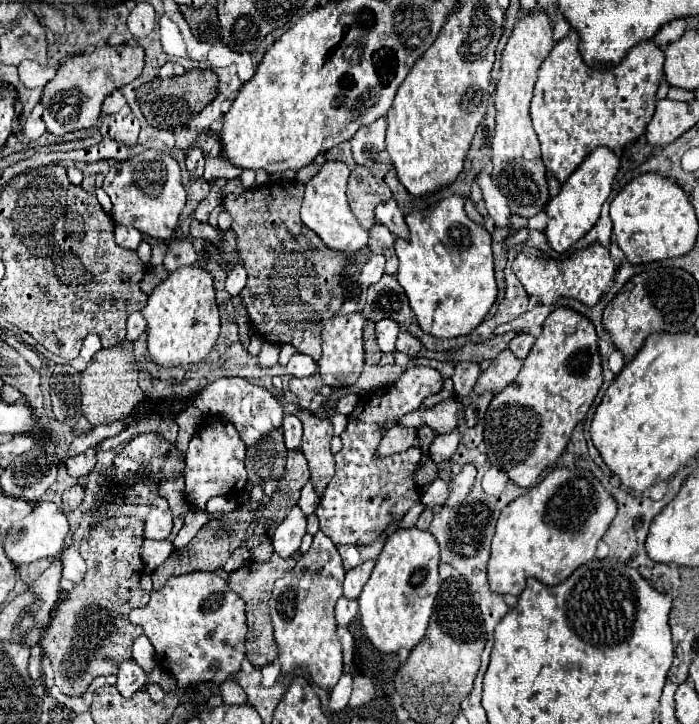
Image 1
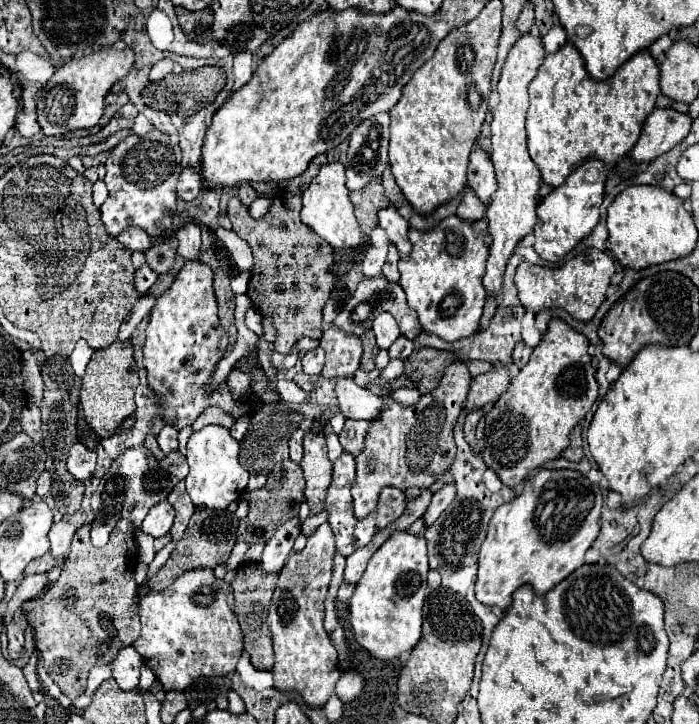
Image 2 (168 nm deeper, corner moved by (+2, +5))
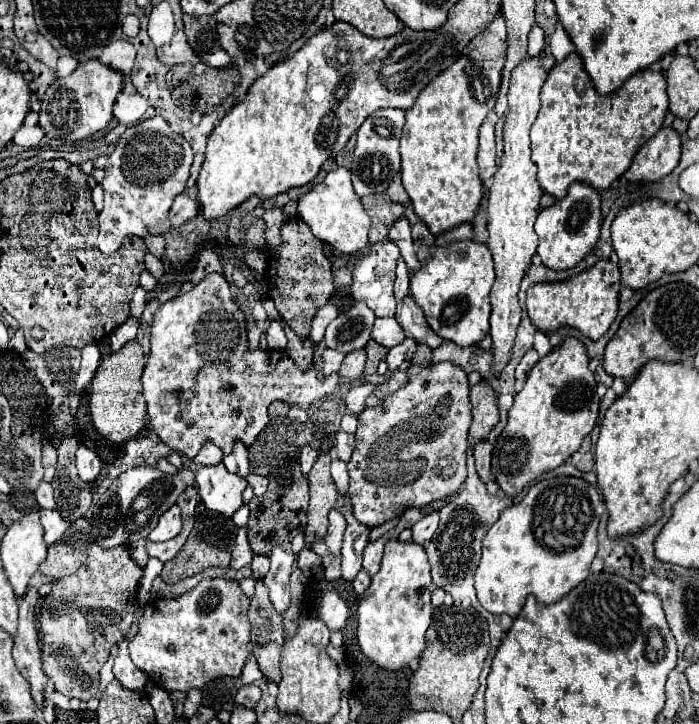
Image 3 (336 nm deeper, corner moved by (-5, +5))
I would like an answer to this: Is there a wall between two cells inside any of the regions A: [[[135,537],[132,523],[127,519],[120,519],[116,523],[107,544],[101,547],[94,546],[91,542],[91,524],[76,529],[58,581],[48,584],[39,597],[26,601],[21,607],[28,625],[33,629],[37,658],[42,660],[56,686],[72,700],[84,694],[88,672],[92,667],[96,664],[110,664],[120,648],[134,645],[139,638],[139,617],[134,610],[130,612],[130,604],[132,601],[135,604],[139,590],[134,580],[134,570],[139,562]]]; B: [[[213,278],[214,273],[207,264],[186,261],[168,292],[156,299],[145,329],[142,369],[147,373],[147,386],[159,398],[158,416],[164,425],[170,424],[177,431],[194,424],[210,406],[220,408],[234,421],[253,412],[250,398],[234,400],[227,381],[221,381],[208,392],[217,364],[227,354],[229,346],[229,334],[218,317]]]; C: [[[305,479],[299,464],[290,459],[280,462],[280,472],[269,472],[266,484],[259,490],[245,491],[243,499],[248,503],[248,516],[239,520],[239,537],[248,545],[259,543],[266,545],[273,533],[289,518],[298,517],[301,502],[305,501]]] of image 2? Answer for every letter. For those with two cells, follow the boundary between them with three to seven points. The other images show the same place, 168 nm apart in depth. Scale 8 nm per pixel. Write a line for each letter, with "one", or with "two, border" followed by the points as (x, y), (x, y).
A: one
B: one
C: one

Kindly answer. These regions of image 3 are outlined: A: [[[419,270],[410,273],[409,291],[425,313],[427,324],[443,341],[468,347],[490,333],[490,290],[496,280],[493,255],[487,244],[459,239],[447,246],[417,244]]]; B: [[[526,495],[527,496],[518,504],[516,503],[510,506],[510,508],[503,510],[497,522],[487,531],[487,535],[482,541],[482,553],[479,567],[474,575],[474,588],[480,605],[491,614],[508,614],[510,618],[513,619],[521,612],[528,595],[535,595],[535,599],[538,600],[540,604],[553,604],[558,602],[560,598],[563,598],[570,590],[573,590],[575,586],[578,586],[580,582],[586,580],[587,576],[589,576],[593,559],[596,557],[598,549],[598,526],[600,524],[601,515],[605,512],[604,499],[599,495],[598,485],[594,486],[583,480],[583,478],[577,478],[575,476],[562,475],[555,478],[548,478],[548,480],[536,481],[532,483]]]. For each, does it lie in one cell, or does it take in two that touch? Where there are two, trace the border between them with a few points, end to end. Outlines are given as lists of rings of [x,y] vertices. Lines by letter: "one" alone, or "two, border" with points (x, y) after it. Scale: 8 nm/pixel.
A: one
B: one

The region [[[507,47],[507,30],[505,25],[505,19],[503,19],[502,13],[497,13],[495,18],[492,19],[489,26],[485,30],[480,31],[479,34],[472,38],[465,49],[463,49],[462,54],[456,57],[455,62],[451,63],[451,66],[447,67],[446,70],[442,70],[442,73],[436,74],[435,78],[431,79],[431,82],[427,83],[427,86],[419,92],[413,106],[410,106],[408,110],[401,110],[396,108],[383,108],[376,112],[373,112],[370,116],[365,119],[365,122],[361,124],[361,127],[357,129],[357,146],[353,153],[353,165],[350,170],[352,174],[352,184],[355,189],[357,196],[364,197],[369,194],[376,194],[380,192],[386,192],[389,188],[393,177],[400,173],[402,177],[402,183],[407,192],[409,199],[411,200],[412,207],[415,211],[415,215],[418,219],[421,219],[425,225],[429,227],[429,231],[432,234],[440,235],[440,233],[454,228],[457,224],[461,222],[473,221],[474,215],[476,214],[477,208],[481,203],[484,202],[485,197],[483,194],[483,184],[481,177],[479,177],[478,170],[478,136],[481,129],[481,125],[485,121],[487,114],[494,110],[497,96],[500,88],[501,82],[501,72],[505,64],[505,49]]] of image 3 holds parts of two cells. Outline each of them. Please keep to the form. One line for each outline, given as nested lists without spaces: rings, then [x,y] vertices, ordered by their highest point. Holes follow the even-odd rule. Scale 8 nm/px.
[[[497,13],[495,18],[492,19],[489,26],[485,30],[480,31],[479,34],[472,38],[465,49],[463,49],[462,54],[456,57],[455,62],[451,63],[451,66],[447,67],[446,70],[442,70],[442,73],[436,74],[435,78],[431,79],[431,82],[427,83],[427,86],[419,92],[413,106],[410,106],[408,110],[405,111],[405,124],[403,125],[402,135],[400,139],[399,152],[401,159],[400,176],[402,177],[402,183],[407,192],[409,199],[411,200],[412,207],[415,211],[415,215],[418,219],[421,219],[425,225],[429,227],[429,231],[432,234],[440,235],[440,233],[454,228],[457,224],[461,222],[473,221],[474,215],[476,214],[477,208],[481,203],[484,202],[485,197],[483,194],[483,184],[481,177],[479,177],[478,170],[478,136],[481,129],[481,125],[485,121],[487,114],[494,110],[497,96],[500,88],[501,82],[501,72],[505,64],[505,49],[507,47],[507,30],[505,25],[505,19],[503,19],[502,13]]]
[[[383,108],[373,112],[357,129],[357,146],[353,153],[353,165],[350,170],[352,184],[357,196],[386,192],[393,177],[400,173],[401,159],[399,152],[405,111],[396,108]]]

